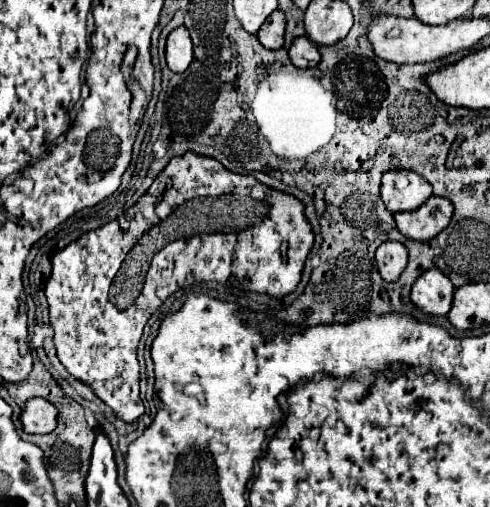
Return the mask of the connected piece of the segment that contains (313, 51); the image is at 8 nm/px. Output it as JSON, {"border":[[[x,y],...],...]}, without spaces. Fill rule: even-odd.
{"border":[[[297,37],[289,49],[289,57],[295,67],[315,67],[321,61],[321,53],[309,37]]]}

